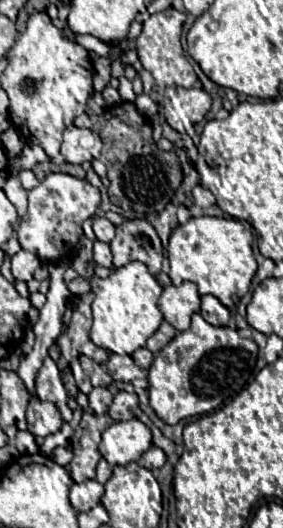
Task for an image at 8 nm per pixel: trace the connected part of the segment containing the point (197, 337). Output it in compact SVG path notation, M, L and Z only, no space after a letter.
M200 314L192 316L186 332L178 332L156 356L148 370L150 406L166 424L178 424L184 418L214 412L236 398L250 382L256 368L258 346L242 338L236 330L208 324Z

